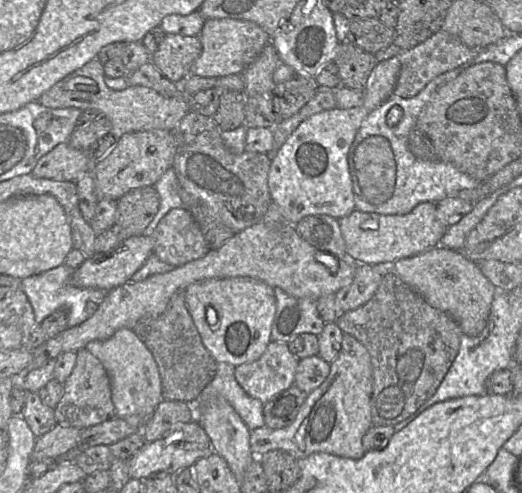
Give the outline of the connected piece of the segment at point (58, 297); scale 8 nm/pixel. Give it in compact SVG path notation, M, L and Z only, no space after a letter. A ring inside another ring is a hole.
M65 264L50 269L41 274L32 275L21 280L21 289L26 294L34 312L35 321L41 324L46 317L58 309L66 310L68 313L68 327L75 327L90 318L85 306L90 300L100 305L107 294L106 291L94 288L79 288L69 284L69 279L74 272Z

